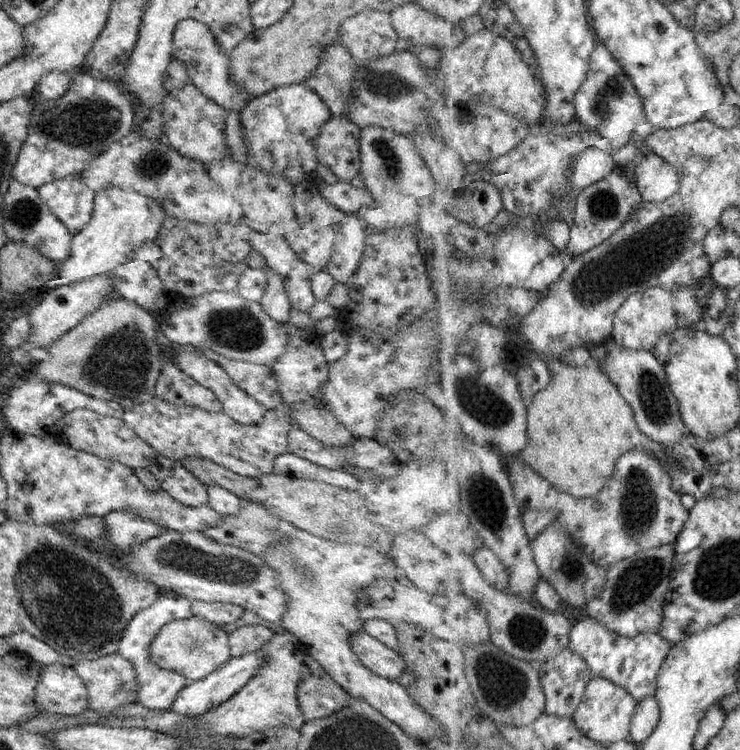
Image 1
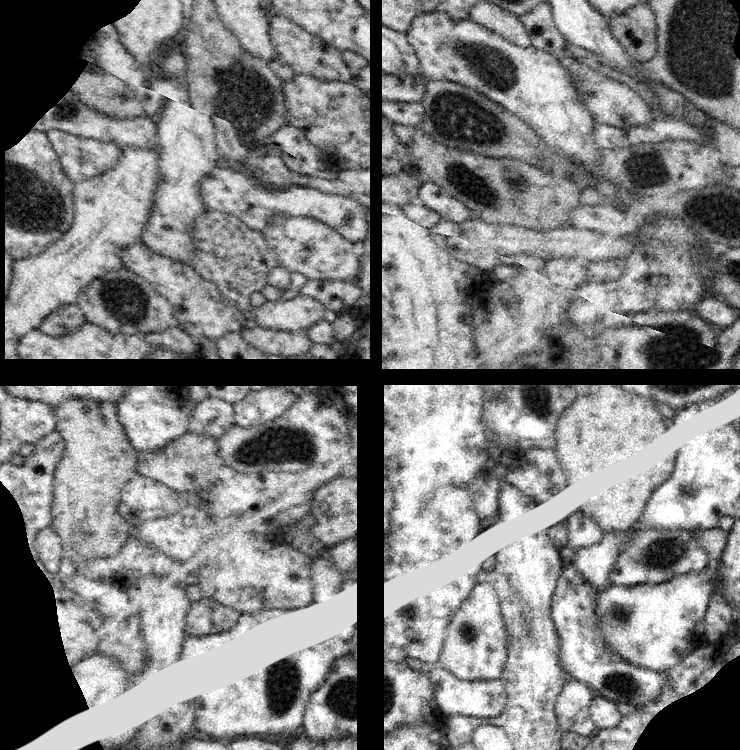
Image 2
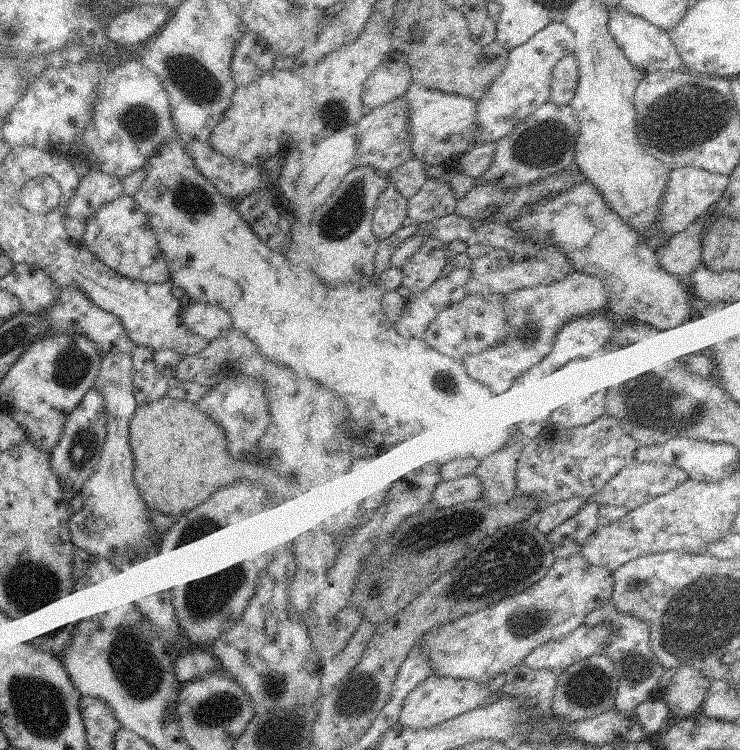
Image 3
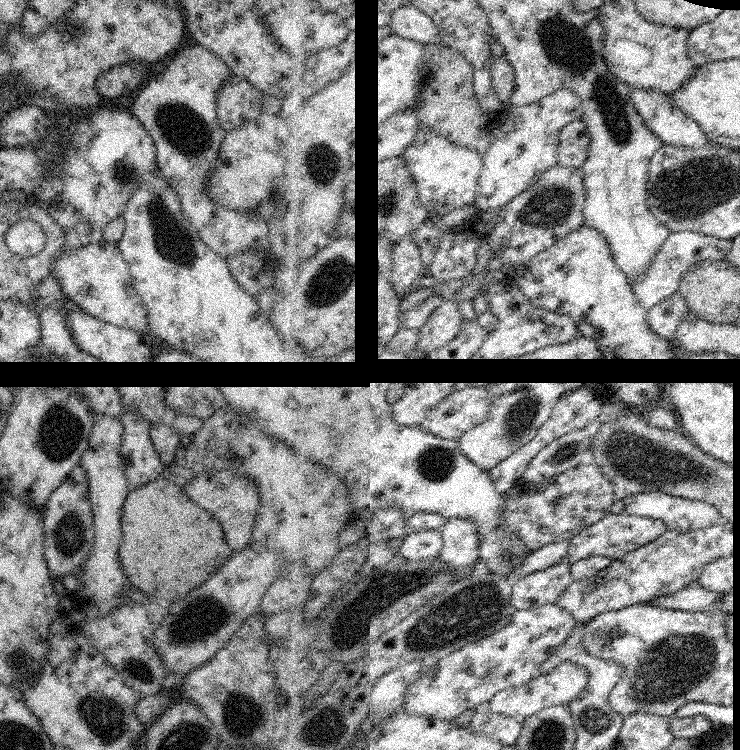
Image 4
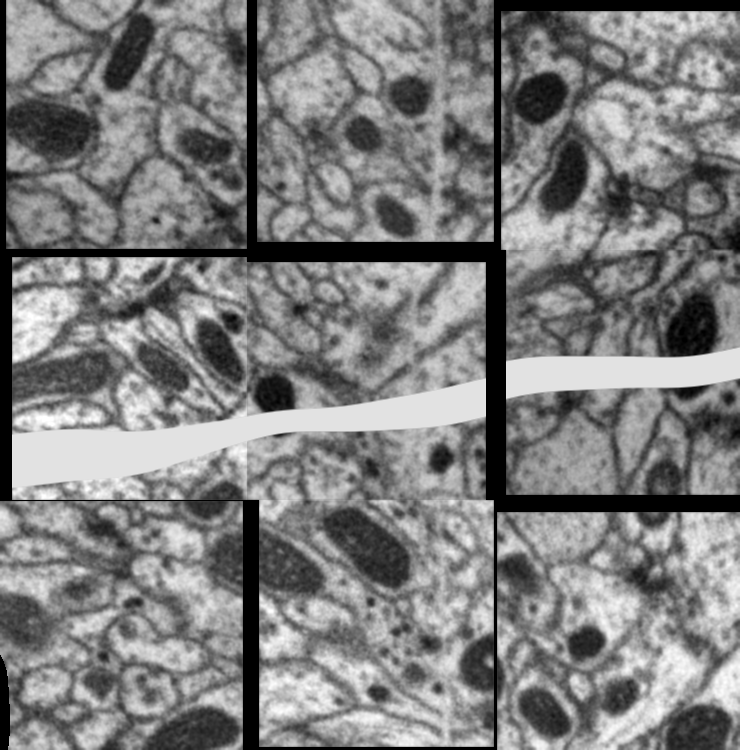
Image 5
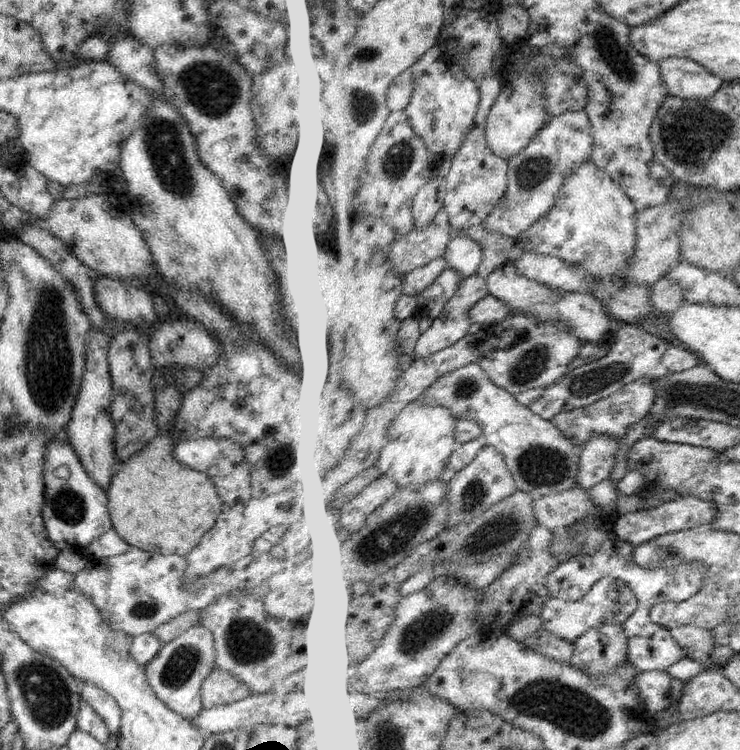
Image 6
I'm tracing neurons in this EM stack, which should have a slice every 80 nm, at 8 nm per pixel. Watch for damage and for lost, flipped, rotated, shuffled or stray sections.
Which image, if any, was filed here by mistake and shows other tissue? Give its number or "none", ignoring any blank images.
none

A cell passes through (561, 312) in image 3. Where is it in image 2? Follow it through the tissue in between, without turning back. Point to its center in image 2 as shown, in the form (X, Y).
(224, 189)

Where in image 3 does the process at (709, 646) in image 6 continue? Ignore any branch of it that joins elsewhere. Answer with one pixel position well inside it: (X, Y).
(685, 689)

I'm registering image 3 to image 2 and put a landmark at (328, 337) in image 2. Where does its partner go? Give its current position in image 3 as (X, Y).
(391, 280)

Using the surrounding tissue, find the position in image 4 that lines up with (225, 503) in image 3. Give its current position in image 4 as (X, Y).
(221, 586)

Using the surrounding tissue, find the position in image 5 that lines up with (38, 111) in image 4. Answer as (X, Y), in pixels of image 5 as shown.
(677, 86)

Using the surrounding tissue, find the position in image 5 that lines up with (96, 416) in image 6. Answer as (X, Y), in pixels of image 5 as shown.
(641, 396)

